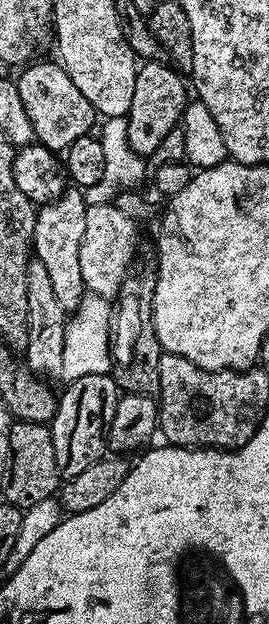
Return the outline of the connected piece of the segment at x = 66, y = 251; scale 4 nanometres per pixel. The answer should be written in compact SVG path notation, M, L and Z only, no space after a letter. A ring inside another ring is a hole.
M77 186L67 187L60 198L50 204L41 205L34 217L33 255L44 262L44 270L48 270L56 293L56 302L60 302L67 314L77 311L82 297L88 292L80 274L80 241L84 238L84 218L88 203L87 197L82 196L85 196L83 189Z

